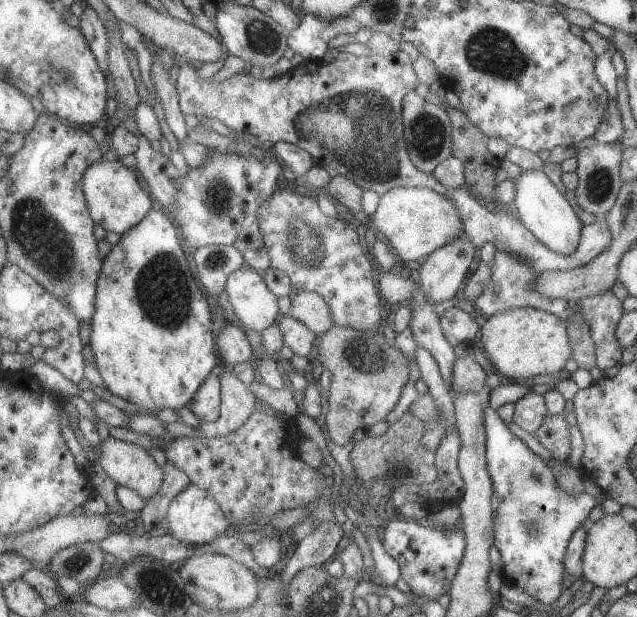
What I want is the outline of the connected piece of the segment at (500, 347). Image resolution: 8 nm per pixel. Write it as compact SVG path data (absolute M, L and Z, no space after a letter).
M521 307L499 311L487 318L480 332L481 349L494 372L515 383L528 383L536 375L559 372L570 357L566 323L542 310Z

